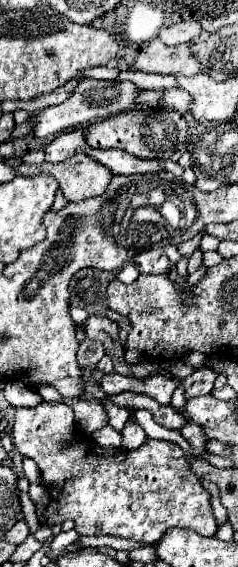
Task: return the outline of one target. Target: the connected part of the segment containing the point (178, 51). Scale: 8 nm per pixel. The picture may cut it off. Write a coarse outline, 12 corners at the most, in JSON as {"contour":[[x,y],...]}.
{"contour":[[156,38],[132,70],[194,76],[202,62],[192,42],[166,46]]}

